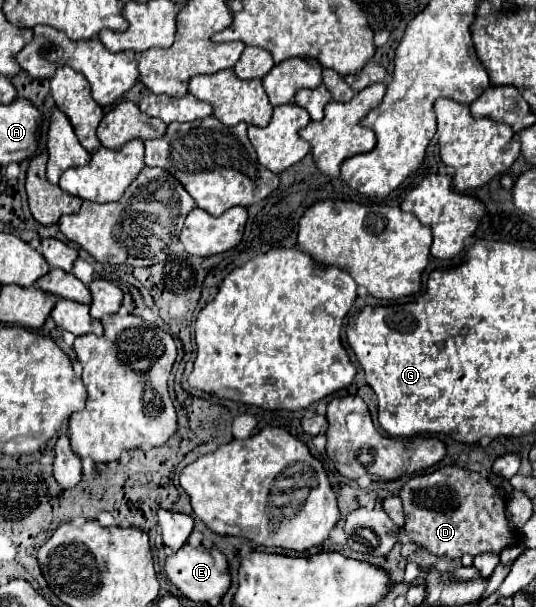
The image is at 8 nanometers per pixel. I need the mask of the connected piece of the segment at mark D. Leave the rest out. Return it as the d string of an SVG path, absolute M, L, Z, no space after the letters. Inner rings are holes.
M443 466L431 474L417 474L403 486L399 498L403 500L405 518L407 518L403 532L411 542L425 546L435 556L461 558L463 554L471 554L471 556L479 556L487 552L499 554L501 550L517 544L517 532L509 526L509 520L505 516L507 498L499 496L497 488L477 472L469 472L457 466Z

